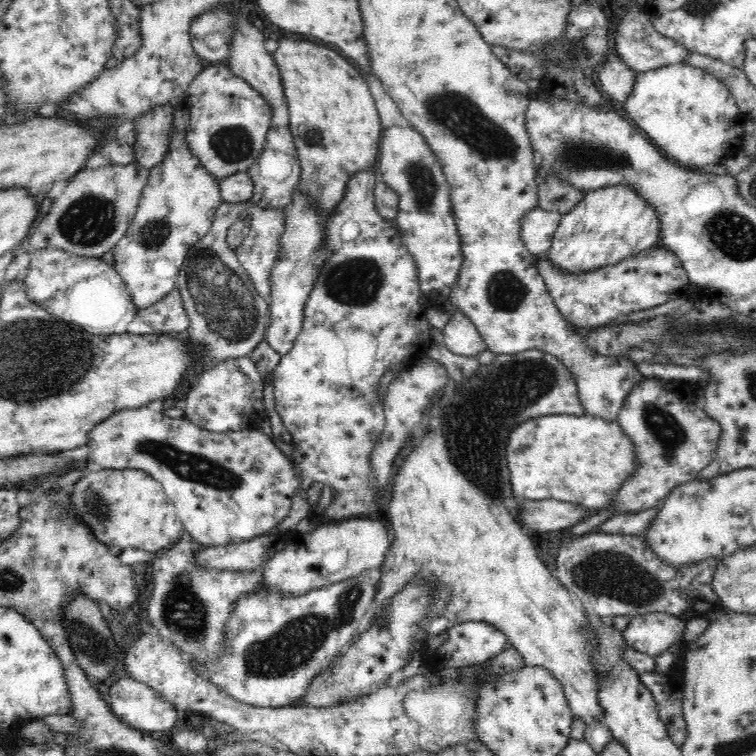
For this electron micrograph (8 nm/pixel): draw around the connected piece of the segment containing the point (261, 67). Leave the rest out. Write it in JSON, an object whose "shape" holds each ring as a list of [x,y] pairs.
{"shape":[[[236,11],[236,24],[234,24],[234,40],[228,46],[228,66],[240,78],[243,78],[256,92],[267,100],[273,110],[278,110],[284,104],[285,92],[281,74],[275,63],[273,54],[266,51],[264,42],[266,38],[250,21],[245,14]]]}

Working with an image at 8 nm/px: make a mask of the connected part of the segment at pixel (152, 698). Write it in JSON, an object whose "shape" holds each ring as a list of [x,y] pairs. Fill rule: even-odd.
{"shape":[[[132,677],[118,679],[110,686],[108,707],[124,724],[139,731],[148,731],[151,734],[154,732],[171,732],[177,722],[178,710],[162,698],[158,692]]]}

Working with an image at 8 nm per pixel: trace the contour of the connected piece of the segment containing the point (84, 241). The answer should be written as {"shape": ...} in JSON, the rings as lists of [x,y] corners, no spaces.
{"shape":[[[135,162],[126,165],[104,165],[96,169],[82,168],[69,181],[60,197],[52,202],[51,209],[42,222],[33,229],[30,245],[36,251],[57,249],[88,258],[102,258],[114,249],[126,235],[138,211],[139,200],[149,177],[148,168],[140,168]]]}

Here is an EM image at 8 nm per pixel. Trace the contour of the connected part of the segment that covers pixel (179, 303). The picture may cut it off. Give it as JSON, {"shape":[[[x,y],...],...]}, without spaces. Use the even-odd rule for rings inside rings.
{"shape":[[[178,288],[162,297],[158,302],[137,310],[137,315],[148,324],[154,333],[182,335],[188,331],[190,319]]]}

